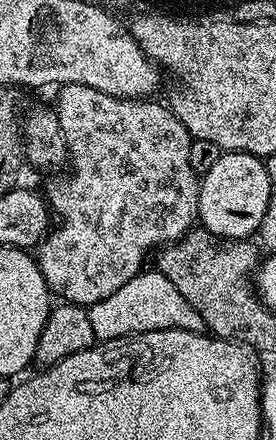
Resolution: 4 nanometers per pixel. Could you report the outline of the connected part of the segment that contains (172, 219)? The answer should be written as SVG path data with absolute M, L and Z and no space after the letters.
M65 84L59 89L60 92L54 101L56 117L62 126L64 141L68 147L68 164L70 167L63 174L56 174L45 188L42 188L43 195L48 201L48 206L53 217L60 216L60 225L53 227L48 235L40 241L38 251L35 253L36 263L42 270L42 278L46 278L46 286L53 297L69 304L83 304L91 306L102 302L102 298L110 298L114 290L130 282L145 267L144 259L151 257L157 250L173 244L175 240L180 240L186 233L192 231L197 223L200 207L198 198L200 197L200 180L190 170L190 146L193 136L182 126L182 122L172 113L171 107L155 104L157 101L152 98L141 98L139 100L128 100L124 96L111 96L102 94L102 90L94 90L90 86L81 84Z

